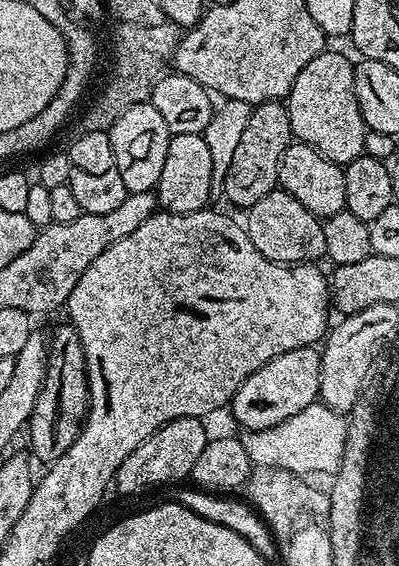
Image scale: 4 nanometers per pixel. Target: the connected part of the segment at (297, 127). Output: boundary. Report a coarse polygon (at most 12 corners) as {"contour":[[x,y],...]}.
{"contour":[[323,50],[287,96],[294,140],[365,154],[354,60]]}

